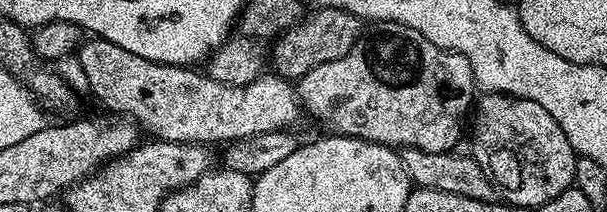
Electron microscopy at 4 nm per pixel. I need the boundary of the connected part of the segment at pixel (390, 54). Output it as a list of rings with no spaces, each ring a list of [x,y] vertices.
[[[377,21],[370,27],[373,28],[370,31],[368,28],[357,38],[351,53],[343,53],[343,57],[339,57],[339,61],[327,61],[327,65],[315,65],[315,69],[308,71],[302,79],[296,80],[297,97],[301,100],[302,108],[311,118],[318,119],[325,127],[330,127],[328,130],[335,135],[347,135],[350,139],[366,139],[368,143],[381,143],[385,147],[394,149],[414,147],[415,149],[423,149],[427,153],[453,151],[456,148],[456,143],[461,139],[461,122],[464,121],[465,114],[467,114],[467,119],[475,103],[475,94],[473,95],[475,84],[471,73],[471,61],[467,61],[467,57],[454,51],[444,51],[439,45],[427,41],[427,37],[423,37],[423,33],[415,33],[415,29],[402,23]]]

